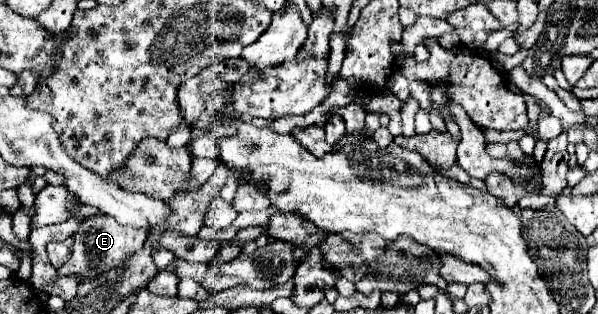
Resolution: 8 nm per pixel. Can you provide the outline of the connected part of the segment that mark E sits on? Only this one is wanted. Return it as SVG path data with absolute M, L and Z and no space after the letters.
M105 214L89 216L79 224L79 230L73 236L75 244L73 244L71 258L59 270L63 270L65 274L77 274L91 280L99 274L109 272L111 268L119 268L133 252L139 252L139 248L143 248L145 238L147 238L147 230L143 228L125 228L117 224L117 220L111 220Z

